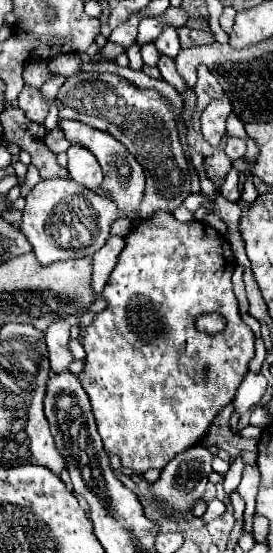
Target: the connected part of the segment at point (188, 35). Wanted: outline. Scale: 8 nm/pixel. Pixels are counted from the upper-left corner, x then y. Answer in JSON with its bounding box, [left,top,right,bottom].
[178,28,214,48]

